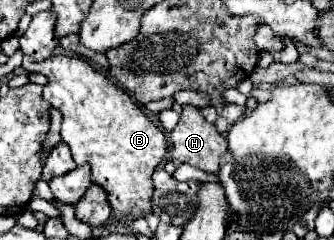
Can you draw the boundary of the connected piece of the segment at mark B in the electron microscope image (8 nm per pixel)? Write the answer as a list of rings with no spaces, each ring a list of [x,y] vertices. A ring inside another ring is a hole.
[[[23,56],[21,68],[41,72],[49,78],[49,84],[43,88],[43,98],[63,114],[61,138],[71,148],[77,166],[91,166],[91,182],[105,190],[119,224],[131,224],[135,220],[129,216],[133,208],[149,214],[153,196],[151,174],[165,160],[169,148],[163,130],[121,88],[83,58],[51,56],[43,62],[35,62]]]

